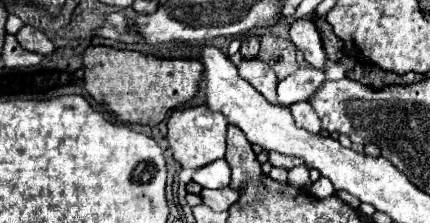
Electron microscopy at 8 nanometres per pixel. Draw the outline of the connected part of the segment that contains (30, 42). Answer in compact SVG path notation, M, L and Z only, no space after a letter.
M24 26L16 34L16 38L18 38L20 46L26 48L26 50L30 50L30 52L38 52L42 56L48 56L48 54L54 52L52 40L44 32L40 32L38 28L34 28L34 26Z

